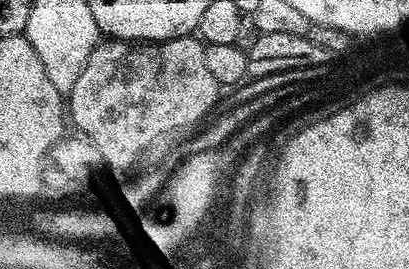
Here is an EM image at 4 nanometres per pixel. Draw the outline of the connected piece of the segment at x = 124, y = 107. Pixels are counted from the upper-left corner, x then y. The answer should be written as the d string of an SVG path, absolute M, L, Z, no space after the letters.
M197 35L153 42L131 42L113 38L106 38L101 42L103 44L96 45L87 56L85 53L81 61L76 86L72 86L68 94L68 116L69 119L70 116L74 119L75 126L79 128L75 129L89 144L96 146L103 165L107 169L115 168L121 174L126 174L145 152L182 137L186 128L193 124L201 125L206 120L205 116L209 117L218 108L220 85L208 70L208 61L204 58L206 45Z

